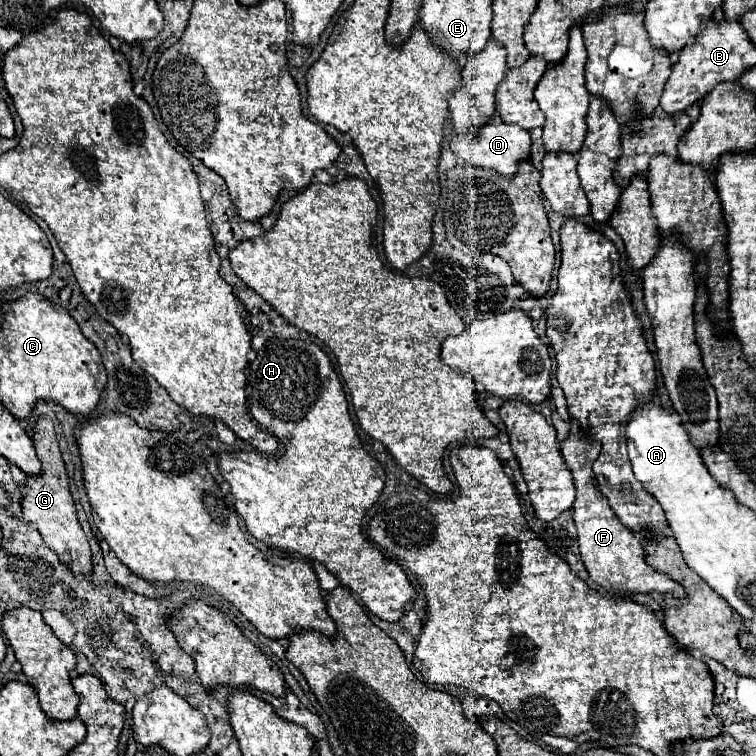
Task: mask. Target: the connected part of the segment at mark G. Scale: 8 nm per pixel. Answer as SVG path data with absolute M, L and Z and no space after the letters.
M40 416L36 420L34 432L32 432L32 440L34 440L34 448L36 454L42 462L42 472L38 476L26 476L24 480L24 488L22 488L22 516L34 524L34 528L42 534L46 546L50 546L58 558L66 564L70 564L74 574L90 574L90 566L92 566L92 554L90 554L90 546L86 540L86 534L78 522L76 516L76 508L74 508L74 500L70 494L70 484L68 484L68 474L66 474L66 466L62 462L60 456L60 448L54 436L54 422L48 416Z

